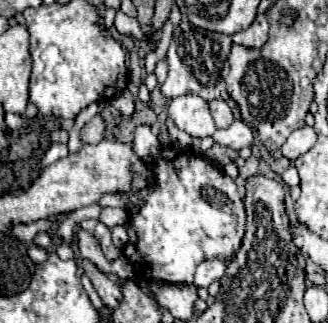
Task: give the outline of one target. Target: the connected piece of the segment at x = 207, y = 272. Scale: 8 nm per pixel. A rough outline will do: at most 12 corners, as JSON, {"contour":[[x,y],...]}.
{"contour":[[205,259],[195,273],[197,287],[225,275],[227,261]]}

